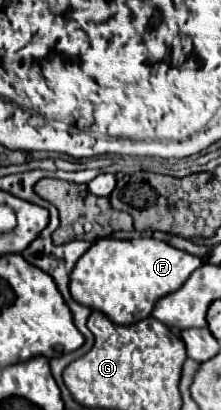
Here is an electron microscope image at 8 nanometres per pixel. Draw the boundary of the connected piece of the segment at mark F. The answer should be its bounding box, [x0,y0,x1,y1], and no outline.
[69,239,203,325]

